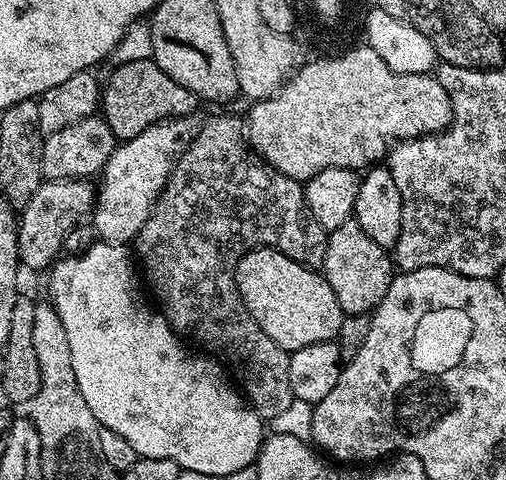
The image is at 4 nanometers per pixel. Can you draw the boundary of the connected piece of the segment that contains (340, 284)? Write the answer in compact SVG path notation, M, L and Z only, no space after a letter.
M354 220L346 221L327 234L322 273L332 287L343 314L364 315L373 312L387 294L394 276L391 254L364 234Z

